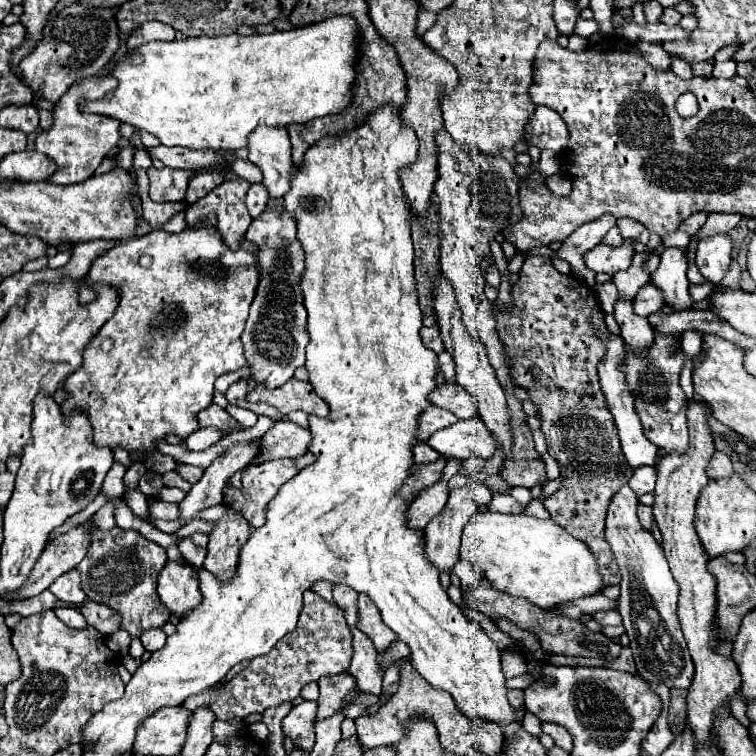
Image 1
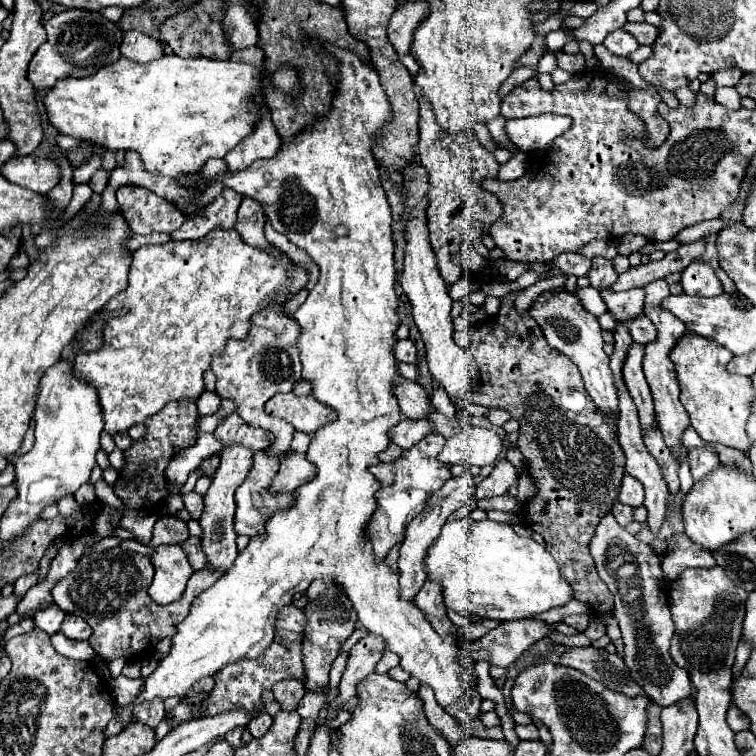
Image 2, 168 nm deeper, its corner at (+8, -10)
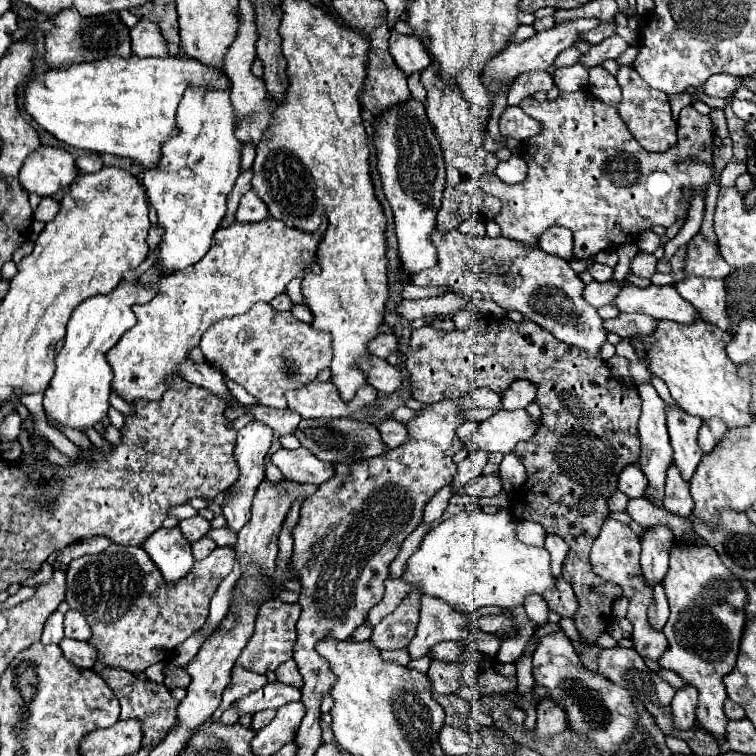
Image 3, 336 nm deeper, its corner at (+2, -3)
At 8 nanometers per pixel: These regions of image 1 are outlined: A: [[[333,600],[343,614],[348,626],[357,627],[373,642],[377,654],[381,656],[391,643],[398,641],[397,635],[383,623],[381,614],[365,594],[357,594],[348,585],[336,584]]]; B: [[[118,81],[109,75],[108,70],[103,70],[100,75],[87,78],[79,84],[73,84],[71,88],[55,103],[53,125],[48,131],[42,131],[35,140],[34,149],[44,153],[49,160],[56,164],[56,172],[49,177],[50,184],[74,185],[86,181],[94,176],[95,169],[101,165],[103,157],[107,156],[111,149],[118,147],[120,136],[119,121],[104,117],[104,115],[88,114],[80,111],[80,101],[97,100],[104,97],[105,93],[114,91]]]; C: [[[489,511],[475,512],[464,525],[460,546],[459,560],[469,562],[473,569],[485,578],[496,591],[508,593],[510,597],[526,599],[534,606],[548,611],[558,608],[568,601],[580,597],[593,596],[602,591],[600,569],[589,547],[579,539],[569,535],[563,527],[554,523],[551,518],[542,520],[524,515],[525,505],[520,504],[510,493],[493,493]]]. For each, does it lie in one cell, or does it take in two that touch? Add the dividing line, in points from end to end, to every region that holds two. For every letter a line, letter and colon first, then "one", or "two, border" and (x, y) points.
A: two, border (358, 594), (356, 599), (356, 626)
B: one
C: two, border (489, 510), (506, 514), (522, 514)

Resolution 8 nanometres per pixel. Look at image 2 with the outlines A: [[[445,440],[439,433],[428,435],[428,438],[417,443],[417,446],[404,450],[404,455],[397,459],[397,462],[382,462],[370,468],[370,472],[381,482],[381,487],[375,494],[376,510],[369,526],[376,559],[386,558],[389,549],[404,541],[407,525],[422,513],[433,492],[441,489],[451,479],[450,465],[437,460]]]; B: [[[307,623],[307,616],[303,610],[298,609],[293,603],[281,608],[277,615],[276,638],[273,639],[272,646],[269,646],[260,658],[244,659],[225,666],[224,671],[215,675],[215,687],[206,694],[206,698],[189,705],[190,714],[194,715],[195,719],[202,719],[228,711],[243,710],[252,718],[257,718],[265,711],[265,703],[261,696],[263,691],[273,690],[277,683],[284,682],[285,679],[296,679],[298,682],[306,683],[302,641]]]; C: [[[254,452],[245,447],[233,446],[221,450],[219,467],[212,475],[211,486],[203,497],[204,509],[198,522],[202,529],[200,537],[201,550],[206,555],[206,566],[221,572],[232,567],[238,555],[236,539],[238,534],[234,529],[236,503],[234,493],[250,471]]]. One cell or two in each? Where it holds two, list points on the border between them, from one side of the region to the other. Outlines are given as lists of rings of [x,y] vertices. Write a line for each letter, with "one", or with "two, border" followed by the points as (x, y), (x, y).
A: one
B: one
C: one

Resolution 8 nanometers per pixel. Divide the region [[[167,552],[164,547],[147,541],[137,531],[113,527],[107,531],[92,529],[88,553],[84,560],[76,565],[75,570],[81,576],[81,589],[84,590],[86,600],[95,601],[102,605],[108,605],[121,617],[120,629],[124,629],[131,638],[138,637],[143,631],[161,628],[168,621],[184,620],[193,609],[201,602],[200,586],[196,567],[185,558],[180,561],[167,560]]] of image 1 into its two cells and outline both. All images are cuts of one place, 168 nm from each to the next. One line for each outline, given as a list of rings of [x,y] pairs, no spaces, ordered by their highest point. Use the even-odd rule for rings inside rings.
[[[113,527],[107,531],[92,529],[88,553],[75,570],[81,576],[81,589],[86,600],[108,605],[121,617],[120,629],[124,629],[131,638],[138,637],[143,631],[161,628],[174,619],[157,593],[157,578],[165,568],[167,552],[164,547],[147,541],[137,531]]]
[[[185,558],[180,561],[166,560],[157,578],[157,593],[175,620],[184,620],[201,602],[196,567]]]

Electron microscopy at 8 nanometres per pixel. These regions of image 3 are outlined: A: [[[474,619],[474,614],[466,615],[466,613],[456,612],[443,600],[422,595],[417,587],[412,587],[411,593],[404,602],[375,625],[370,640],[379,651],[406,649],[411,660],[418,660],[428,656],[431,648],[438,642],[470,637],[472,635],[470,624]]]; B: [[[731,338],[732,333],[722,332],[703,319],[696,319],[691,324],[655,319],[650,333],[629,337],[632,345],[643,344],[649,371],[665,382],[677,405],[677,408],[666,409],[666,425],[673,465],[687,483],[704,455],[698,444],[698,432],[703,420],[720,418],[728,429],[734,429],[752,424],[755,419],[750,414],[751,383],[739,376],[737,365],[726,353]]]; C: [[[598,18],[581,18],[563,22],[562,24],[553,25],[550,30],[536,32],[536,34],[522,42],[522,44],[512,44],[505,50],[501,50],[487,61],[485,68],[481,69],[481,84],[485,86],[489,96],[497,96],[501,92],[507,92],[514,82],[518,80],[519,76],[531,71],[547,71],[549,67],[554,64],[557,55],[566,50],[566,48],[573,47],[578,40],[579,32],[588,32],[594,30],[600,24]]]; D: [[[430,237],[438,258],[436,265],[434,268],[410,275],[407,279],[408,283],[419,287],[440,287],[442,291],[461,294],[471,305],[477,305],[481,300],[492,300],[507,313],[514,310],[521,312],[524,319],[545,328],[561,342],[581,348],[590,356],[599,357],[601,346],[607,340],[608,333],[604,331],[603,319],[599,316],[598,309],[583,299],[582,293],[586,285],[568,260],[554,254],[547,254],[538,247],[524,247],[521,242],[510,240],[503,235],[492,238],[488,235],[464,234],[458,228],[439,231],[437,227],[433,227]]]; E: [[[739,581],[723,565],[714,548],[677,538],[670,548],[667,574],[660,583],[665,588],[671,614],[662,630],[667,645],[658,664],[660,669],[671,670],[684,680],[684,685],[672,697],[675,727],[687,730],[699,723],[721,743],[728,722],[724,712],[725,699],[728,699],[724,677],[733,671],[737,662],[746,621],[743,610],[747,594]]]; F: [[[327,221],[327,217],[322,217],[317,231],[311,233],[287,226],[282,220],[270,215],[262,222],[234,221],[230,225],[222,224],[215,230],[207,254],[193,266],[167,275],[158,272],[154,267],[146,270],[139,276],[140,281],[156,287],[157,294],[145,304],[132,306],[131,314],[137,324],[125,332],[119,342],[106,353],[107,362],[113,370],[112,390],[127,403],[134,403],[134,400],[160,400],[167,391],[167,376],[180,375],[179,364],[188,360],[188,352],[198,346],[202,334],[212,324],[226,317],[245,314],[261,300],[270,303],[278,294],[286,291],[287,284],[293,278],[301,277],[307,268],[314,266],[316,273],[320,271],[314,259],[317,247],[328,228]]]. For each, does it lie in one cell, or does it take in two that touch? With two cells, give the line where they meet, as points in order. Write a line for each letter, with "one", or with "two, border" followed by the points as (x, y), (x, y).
A: two, border (422, 595), (414, 636), (406, 645), (406, 649)
B: two, border (677, 408), (679, 407), (691, 415), (696, 415), (703, 419)
C: one
D: one
E: two, border (684, 683), (690, 683), (697, 691), (694, 710), (696, 722)
F: one

